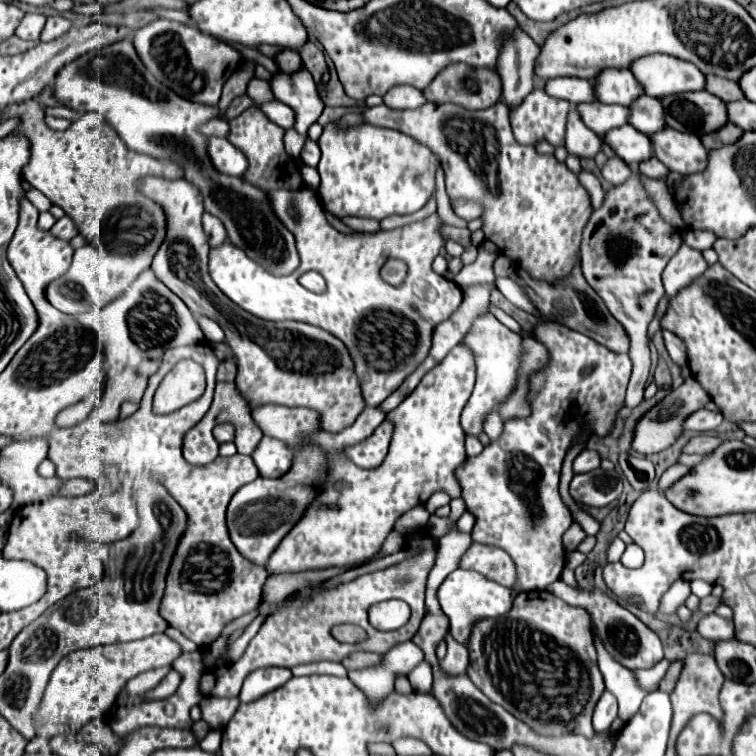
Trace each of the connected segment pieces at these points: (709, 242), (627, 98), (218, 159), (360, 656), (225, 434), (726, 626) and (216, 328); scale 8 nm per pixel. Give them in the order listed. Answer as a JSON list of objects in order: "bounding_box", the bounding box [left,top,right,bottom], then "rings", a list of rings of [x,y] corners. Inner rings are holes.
[{"bounding_box":[686,229,716,251],"rings":[[[696,229],[686,231],[686,243],[692,249],[698,249],[698,251],[710,249],[714,245],[714,241],[716,241],[716,235],[712,235],[710,231],[696,231]]]},{"bounding_box":[594,69,642,107],"rings":[[[628,69],[602,71],[600,79],[594,81],[594,87],[596,87],[596,99],[600,103],[618,103],[624,107],[628,107],[638,95],[642,95],[642,87]]]},{"bounding_box":[208,135,246,177],"rings":[[[214,135],[208,137],[208,155],[212,155],[212,165],[216,171],[236,177],[246,171],[246,157],[228,139],[216,139]]]},{"bounding_box":[342,651,380,671],"rings":[[[360,651],[360,653],[352,653],[350,657],[346,657],[342,661],[342,665],[352,671],[352,669],[364,669],[364,667],[374,667],[374,663],[380,663],[380,653],[366,653],[366,651]]]},{"bounding_box":[214,423,234,443],"rings":[[[222,423],[214,427],[214,439],[218,443],[226,443],[226,441],[234,441],[234,427],[230,423]]]},{"bounding_box":[698,613,734,643],"rings":[[[716,613],[712,615],[704,615],[698,621],[698,633],[706,639],[710,639],[712,643],[718,639],[732,639],[734,637],[734,623],[730,619],[724,619]]]},{"bounding_box":[198,317,224,341],"rings":[[[198,317],[198,323],[200,323],[208,341],[224,341],[224,331],[216,321],[206,319],[206,317]]]}]

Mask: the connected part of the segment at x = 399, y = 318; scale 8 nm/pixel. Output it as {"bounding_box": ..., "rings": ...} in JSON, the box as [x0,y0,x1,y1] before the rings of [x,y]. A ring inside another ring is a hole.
{"bounding_box":[202,189,462,407],"rings":[[[308,189],[272,191],[272,209],[276,211],[276,217],[295,237],[300,256],[300,267],[288,277],[270,277],[260,265],[252,263],[252,259],[248,259],[244,255],[244,251],[240,251],[236,245],[226,241],[226,231],[224,231],[224,225],[220,223],[220,219],[205,212],[202,216],[203,228],[205,233],[208,233],[210,247],[216,247],[216,249],[210,249],[210,257],[208,257],[210,277],[222,289],[224,295],[228,295],[236,305],[240,305],[244,311],[248,311],[260,319],[268,319],[268,321],[296,319],[296,321],[304,321],[304,323],[314,323],[326,331],[330,331],[332,335],[336,335],[340,341],[344,341],[344,345],[348,347],[348,353],[352,355],[354,371],[360,379],[364,403],[370,407],[380,405],[426,359],[426,355],[430,351],[432,329],[438,323],[446,321],[458,309],[458,305],[462,301],[460,287],[432,271],[432,261],[440,253],[440,247],[444,245],[444,237],[438,231],[438,227],[442,223],[440,217],[430,215],[424,221],[418,221],[418,223],[412,223],[412,225],[406,225],[406,227],[400,227],[394,231],[344,235],[328,223],[318,197]],[[292,203],[300,211],[300,221],[294,221],[288,215],[288,207]],[[390,257],[398,257],[398,259],[406,261],[406,265],[408,265],[408,277],[400,287],[392,287],[380,279],[380,265]],[[306,271],[318,271],[326,279],[326,285],[328,285],[326,293],[316,295],[298,283],[300,275],[304,275]],[[398,349],[400,349],[400,381],[398,381]]]}

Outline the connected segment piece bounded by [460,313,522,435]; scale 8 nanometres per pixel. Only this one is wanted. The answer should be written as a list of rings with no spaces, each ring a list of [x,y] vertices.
[[[484,313],[484,315],[480,315],[480,319],[476,319],[476,323],[472,323],[472,331],[468,331],[468,335],[466,335],[466,339],[462,339],[462,343],[468,343],[468,347],[472,347],[472,355],[476,357],[478,375],[476,375],[474,391],[472,391],[466,407],[462,410],[460,425],[464,429],[464,433],[478,435],[482,431],[484,415],[494,411],[496,405],[500,401],[504,401],[510,395],[510,391],[514,389],[516,371],[518,371],[520,355],[522,355],[520,335],[510,331],[506,325],[502,325],[492,313]]]

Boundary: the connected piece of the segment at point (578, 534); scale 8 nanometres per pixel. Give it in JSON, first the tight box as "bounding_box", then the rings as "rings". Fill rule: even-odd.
{"bounding_box":[564,523,586,553],"rings":[[[572,523],[570,525],[570,529],[564,533],[564,549],[570,553],[570,551],[574,551],[576,547],[578,547],[578,543],[584,540],[586,537],[586,533],[582,531],[582,527],[578,525],[578,523]]]}

